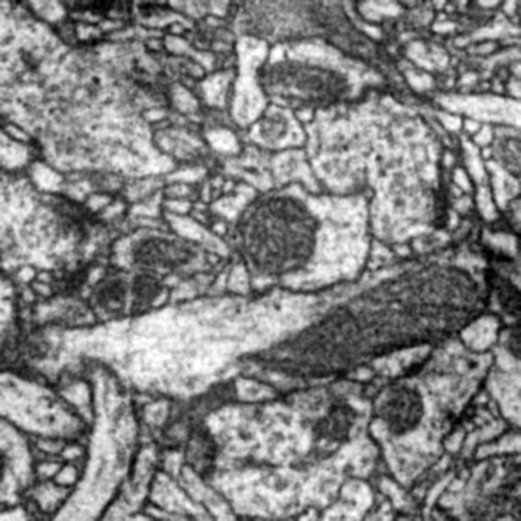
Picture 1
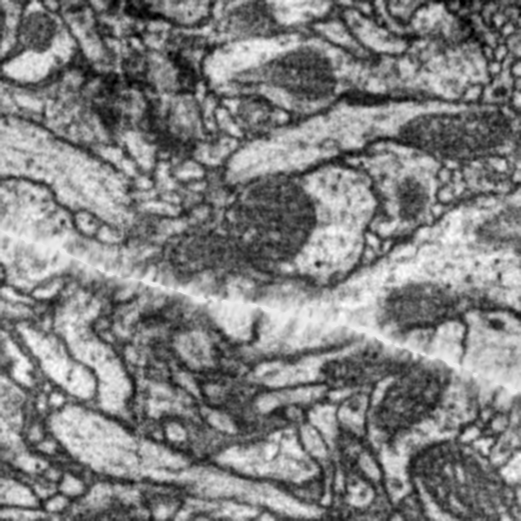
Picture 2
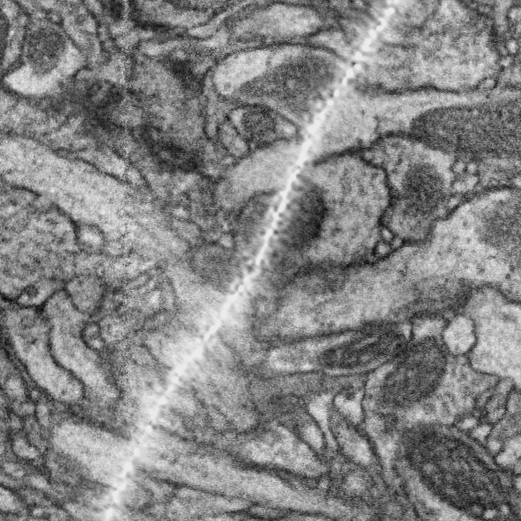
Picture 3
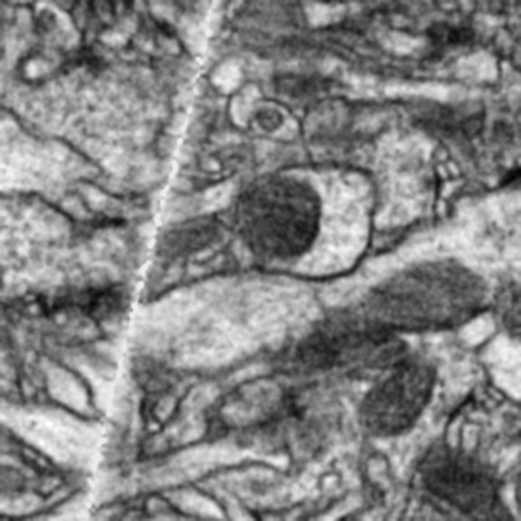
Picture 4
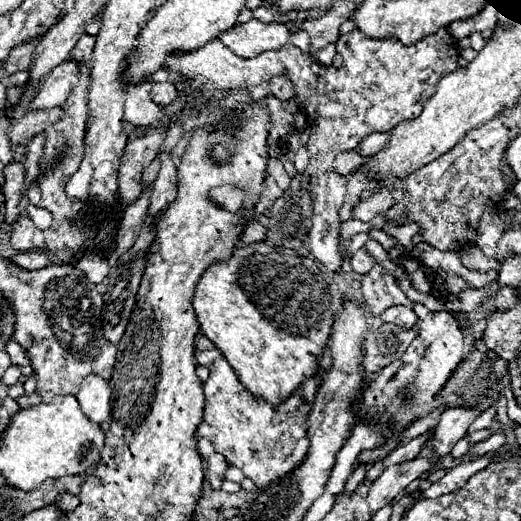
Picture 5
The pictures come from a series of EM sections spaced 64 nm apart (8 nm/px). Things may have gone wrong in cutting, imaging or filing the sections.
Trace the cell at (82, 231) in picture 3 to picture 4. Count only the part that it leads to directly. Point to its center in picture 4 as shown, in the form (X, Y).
(72, 204)

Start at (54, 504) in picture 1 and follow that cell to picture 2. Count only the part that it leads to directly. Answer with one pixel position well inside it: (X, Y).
(4, 491)

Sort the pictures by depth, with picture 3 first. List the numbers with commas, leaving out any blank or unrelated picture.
3, 2, 5, 4, 1

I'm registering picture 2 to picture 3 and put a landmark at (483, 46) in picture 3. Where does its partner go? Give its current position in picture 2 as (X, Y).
(470, 52)

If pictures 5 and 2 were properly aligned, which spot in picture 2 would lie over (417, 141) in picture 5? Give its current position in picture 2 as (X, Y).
(64, 168)

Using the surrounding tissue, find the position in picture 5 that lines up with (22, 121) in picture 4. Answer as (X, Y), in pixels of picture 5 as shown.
(487, 120)

